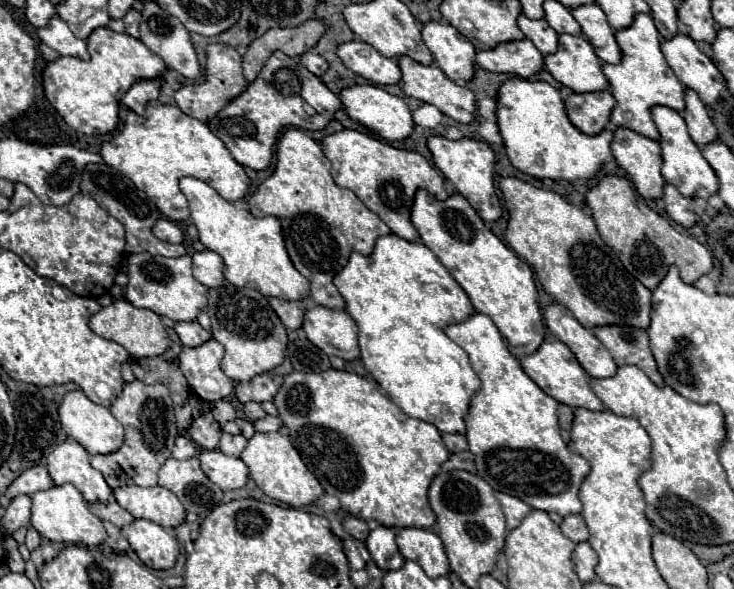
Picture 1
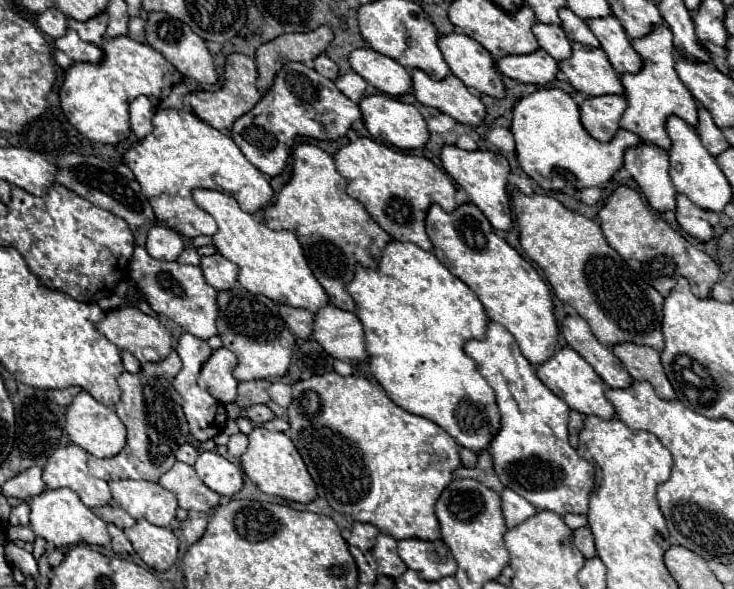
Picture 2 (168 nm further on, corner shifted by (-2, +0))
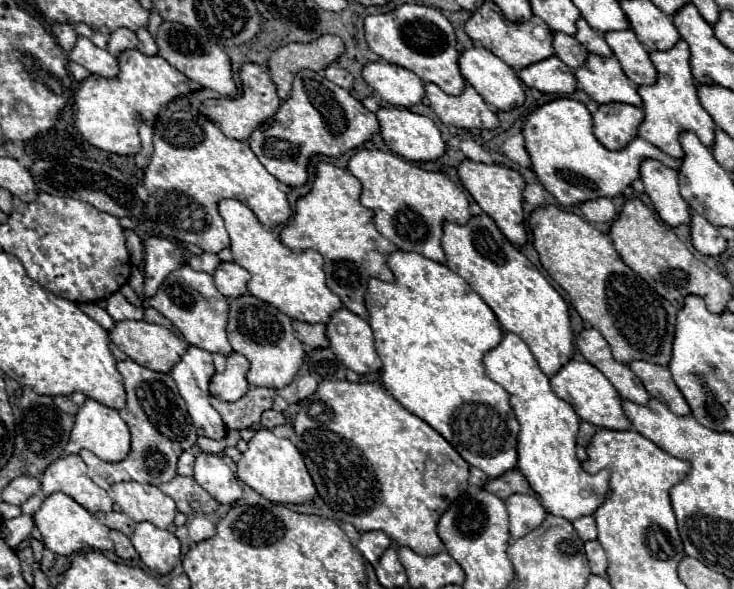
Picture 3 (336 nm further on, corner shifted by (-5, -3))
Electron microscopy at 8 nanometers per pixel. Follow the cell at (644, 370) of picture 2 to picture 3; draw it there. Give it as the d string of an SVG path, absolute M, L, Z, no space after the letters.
M638 360L638 362L630 364L630 370L642 380L648 394L652 398L664 402L676 416L688 416L690 414L690 406L688 406L686 398L682 396L682 392L678 390L678 386L674 384L668 368Z

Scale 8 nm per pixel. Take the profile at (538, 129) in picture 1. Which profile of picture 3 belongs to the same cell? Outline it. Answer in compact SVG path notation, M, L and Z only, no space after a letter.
M558 98L540 106L536 112L530 114L522 134L534 174L562 206L576 206L588 200L614 198L622 194L634 180L640 178L638 168L646 158L658 160L672 170L680 170L682 164L680 160L664 154L642 138L634 138L624 150L612 152L604 148L592 132L588 108L572 98Z

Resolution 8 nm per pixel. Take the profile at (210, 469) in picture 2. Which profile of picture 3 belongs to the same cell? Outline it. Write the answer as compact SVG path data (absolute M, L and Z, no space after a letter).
M200 452L194 462L194 480L218 502L234 504L242 498L242 488L234 472L222 462L220 454Z

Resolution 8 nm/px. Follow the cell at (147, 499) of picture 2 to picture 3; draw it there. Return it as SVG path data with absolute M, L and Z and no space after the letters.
M118 482L108 490L110 498L134 522L150 522L168 528L176 516L176 504L158 486L140 482Z

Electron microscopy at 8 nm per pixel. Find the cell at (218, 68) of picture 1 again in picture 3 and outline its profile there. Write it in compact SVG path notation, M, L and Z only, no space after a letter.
M244 64L240 70L240 78L242 78L242 96L238 98L220 98L214 100L212 106L206 108L206 116L216 122L220 126L220 130L234 140L248 140L250 134L256 130L256 126L264 124L266 120L272 118L272 114L276 114L276 110L280 108L280 98L276 94L276 86L270 78L268 68L258 66L258 64Z

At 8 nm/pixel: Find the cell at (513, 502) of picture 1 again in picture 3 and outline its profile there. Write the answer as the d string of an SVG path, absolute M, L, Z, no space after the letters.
M512 494L506 500L508 516L510 516L510 536L520 538L540 526L546 518L546 510L538 498L530 494Z

